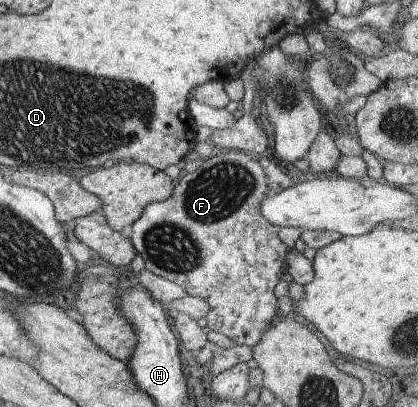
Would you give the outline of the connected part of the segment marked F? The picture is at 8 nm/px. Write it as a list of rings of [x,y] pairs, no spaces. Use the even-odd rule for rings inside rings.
[[[230,149],[229,152],[212,156],[209,159],[205,159],[198,163],[198,167],[194,172],[188,172],[184,176],[179,177],[176,181],[174,192],[170,198],[163,200],[162,202],[155,202],[148,204],[142,212],[142,216],[132,225],[132,246],[135,248],[135,252],[140,254],[145,260],[145,268],[152,274],[155,274],[160,280],[166,279],[182,286],[190,296],[200,296],[206,302],[210,310],[205,316],[207,321],[207,328],[209,330],[215,330],[228,336],[234,344],[241,344],[246,342],[246,346],[256,346],[264,334],[264,330],[270,328],[271,324],[277,320],[277,316],[280,313],[281,307],[276,304],[278,299],[275,295],[275,288],[278,282],[280,282],[280,273],[285,272],[285,266],[287,264],[287,254],[290,248],[278,237],[280,232],[279,227],[274,227],[260,212],[260,204],[264,198],[268,198],[272,194],[270,186],[268,186],[268,178],[266,178],[266,172],[262,168],[262,164],[258,162],[258,157],[250,155],[244,151],[238,149]]]

